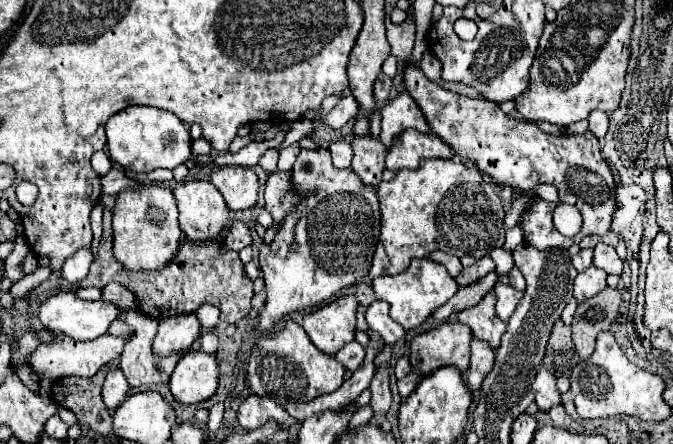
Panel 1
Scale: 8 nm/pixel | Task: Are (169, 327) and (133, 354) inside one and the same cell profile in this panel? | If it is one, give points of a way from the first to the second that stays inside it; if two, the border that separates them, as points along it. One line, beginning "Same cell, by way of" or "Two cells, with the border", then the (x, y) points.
Two cells, with the border (158, 322), (157, 334), (155, 335), (154, 341), (151, 345), (153, 355), (159, 357), (168, 357), (177, 353), (183, 353)

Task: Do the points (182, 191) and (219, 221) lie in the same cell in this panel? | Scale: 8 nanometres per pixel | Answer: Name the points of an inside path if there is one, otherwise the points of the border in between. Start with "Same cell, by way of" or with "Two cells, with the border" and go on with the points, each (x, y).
Same cell, by way of (193, 210)

